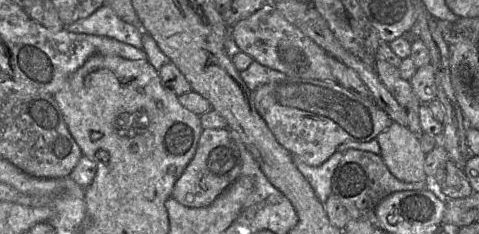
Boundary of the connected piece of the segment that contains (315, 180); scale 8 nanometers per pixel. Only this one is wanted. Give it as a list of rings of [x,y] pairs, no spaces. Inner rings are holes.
[[[336,151],[324,163],[317,167],[310,166],[301,161],[298,157],[292,156],[294,164],[309,182],[316,197],[322,204],[324,204],[332,194],[332,177],[342,156],[342,152]]]

